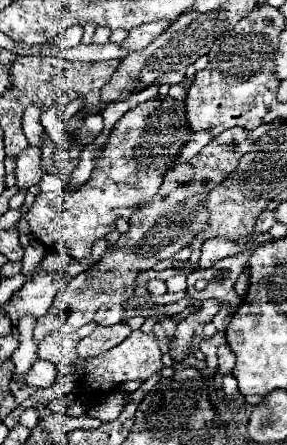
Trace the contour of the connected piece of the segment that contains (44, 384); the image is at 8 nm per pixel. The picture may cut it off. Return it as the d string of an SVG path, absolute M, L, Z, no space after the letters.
M36 360L26 374L26 384L36 388L48 388L56 380L56 366L48 360Z

